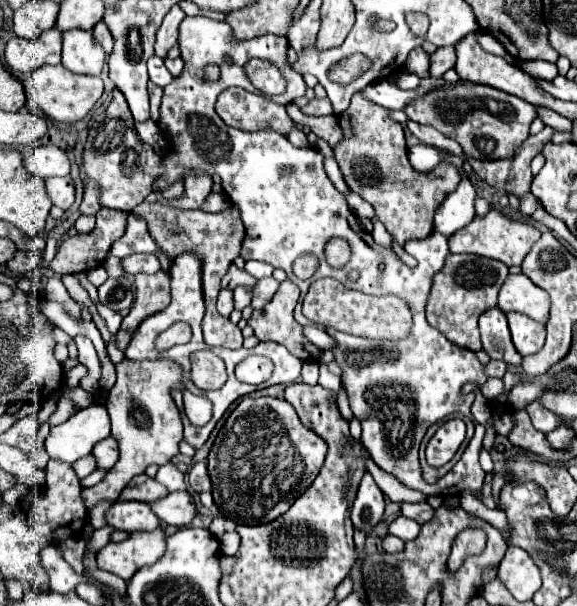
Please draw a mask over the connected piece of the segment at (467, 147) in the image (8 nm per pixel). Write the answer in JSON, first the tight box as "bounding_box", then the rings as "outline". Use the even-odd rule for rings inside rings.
{"bounding_box":[405,83,537,161],"outline":[[[469,83],[453,89],[431,91],[423,99],[413,101],[405,113],[411,121],[431,125],[445,137],[457,141],[467,159],[497,161],[511,159],[517,147],[521,147],[521,143],[529,137],[529,125],[537,117],[537,107],[495,87]]]}

